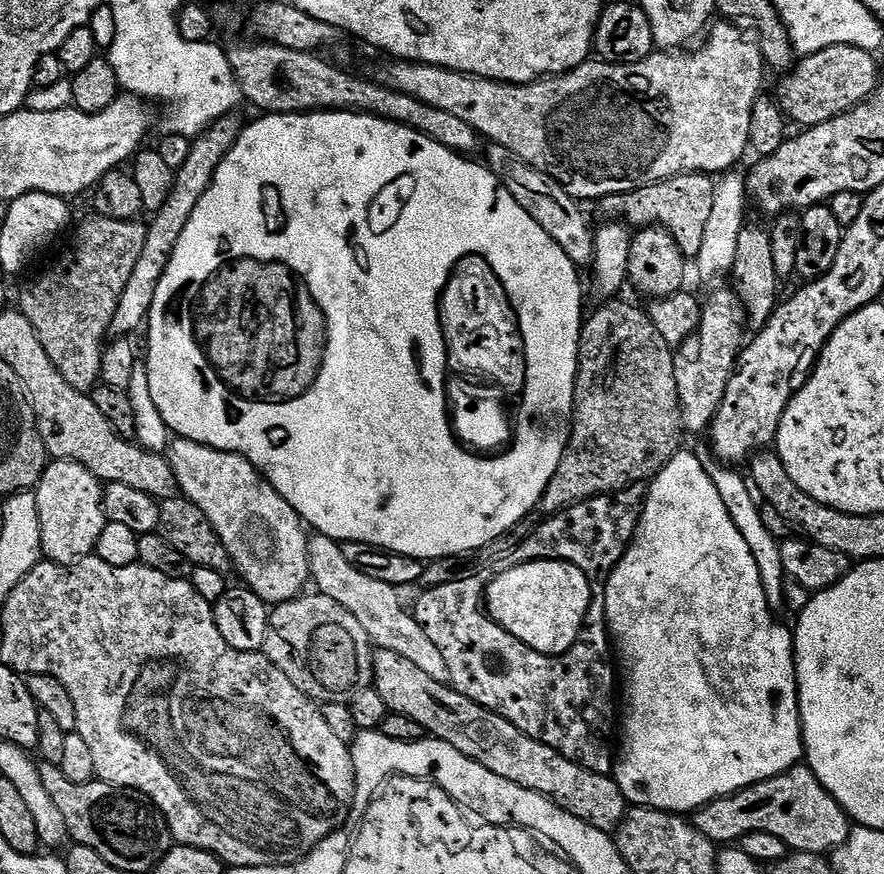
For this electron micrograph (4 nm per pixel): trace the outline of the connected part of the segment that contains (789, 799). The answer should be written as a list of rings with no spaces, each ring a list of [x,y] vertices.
[[[804,762],[732,796],[711,800],[706,807],[691,813],[690,822],[717,846],[739,842],[751,832],[765,832],[774,834],[774,838],[782,838],[791,851],[821,854],[831,854],[842,847],[850,831],[848,815]]]

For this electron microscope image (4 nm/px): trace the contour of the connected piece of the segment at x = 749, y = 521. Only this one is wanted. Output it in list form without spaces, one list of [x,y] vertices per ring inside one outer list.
[[[701,451],[699,458],[706,470],[706,474],[710,474],[710,482],[714,482],[714,487],[718,489],[718,495],[726,505],[730,520],[734,522],[734,526],[737,527],[738,532],[745,539],[748,547],[750,547],[750,552],[754,555],[754,562],[758,565],[759,577],[762,580],[763,590],[766,593],[767,605],[770,606],[771,612],[777,616],[785,615],[787,611],[784,600],[784,583],[787,576],[782,566],[780,544],[778,540],[774,540],[769,528],[764,524],[764,518],[758,508],[759,503],[753,489],[749,486],[745,477],[743,479],[736,473],[739,471],[730,469],[729,465],[721,464],[712,455],[711,451]]]

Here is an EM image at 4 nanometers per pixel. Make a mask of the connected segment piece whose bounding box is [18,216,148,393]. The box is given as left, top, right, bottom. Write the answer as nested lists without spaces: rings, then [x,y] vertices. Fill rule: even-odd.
[[[91,219],[77,230],[72,249],[62,253],[53,268],[46,269],[21,290],[18,304],[19,312],[34,326],[46,354],[50,354],[50,362],[74,390],[87,393],[100,384],[104,335],[109,335],[118,298],[126,290],[126,281],[142,254],[148,233],[148,224],[140,224],[139,219]]]

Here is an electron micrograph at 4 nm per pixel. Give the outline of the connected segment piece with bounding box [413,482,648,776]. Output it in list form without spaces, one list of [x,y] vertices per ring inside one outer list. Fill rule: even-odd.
[[[641,482],[631,484],[629,488],[623,488],[621,492],[595,496],[593,499],[584,500],[562,512],[555,513],[544,519],[546,521],[540,526],[538,524],[532,533],[515,548],[514,553],[500,560],[498,566],[494,566],[490,572],[482,572],[480,576],[466,580],[462,584],[452,582],[450,588],[438,586],[421,591],[419,593],[421,596],[417,598],[416,608],[414,607],[413,611],[418,626],[422,626],[422,630],[426,630],[426,638],[429,638],[434,646],[438,646],[442,658],[446,658],[446,670],[451,687],[455,688],[457,692],[461,692],[466,698],[478,702],[478,706],[506,718],[506,722],[518,726],[518,730],[522,730],[522,734],[550,746],[558,754],[570,758],[570,762],[603,776],[612,776],[614,772],[614,733],[618,728],[618,672],[610,659],[610,637],[605,618],[603,595],[598,594],[593,597],[581,626],[580,636],[574,644],[565,653],[547,656],[511,639],[507,630],[489,617],[483,605],[474,606],[474,604],[478,604],[472,600],[474,594],[465,593],[482,592],[480,588],[483,588],[484,582],[492,583],[500,574],[504,574],[516,566],[540,560],[565,561],[574,564],[585,572],[591,583],[603,583],[609,573],[616,568],[636,535],[636,527],[640,523],[644,498],[647,495],[648,484]],[[456,602],[460,602],[460,612],[456,612],[456,618],[452,618],[452,614],[442,618],[442,610],[451,608],[452,604],[456,604]],[[492,650],[504,658],[506,672],[500,676],[492,676],[492,672],[486,664],[486,656],[488,656],[486,652],[492,652]]]

